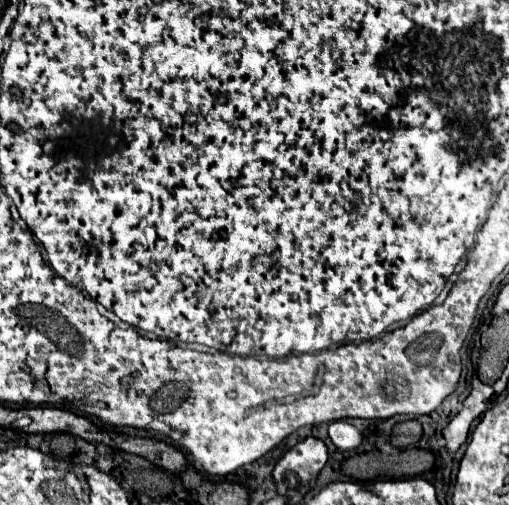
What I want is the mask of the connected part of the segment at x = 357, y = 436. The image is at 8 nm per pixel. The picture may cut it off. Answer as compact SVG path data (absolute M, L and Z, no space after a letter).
M345 420L329 424L329 438L342 452L357 448L363 442L363 434Z

